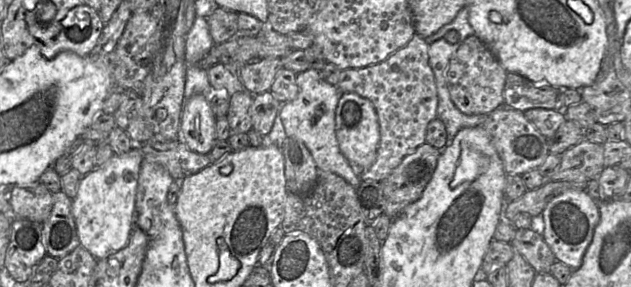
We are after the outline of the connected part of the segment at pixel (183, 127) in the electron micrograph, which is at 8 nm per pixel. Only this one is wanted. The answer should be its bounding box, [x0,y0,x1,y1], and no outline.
[178,94,217,154]

